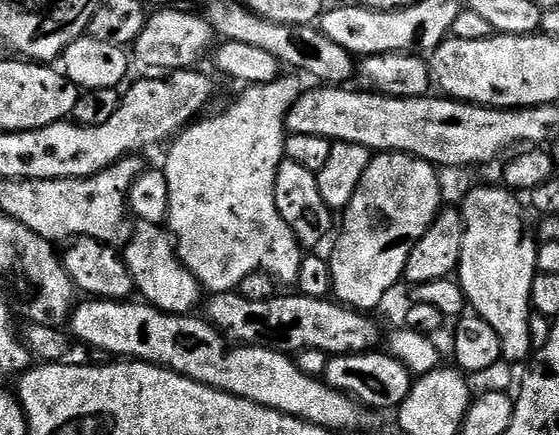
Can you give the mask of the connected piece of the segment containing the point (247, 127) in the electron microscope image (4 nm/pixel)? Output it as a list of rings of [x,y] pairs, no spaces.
[[[281,75],[273,83],[244,88],[244,93],[224,113],[208,121],[196,120],[170,142],[167,165],[162,166],[169,183],[169,211],[165,225],[180,261],[193,271],[204,290],[211,293],[238,290],[241,279],[254,273],[268,273],[276,282],[283,284],[284,281],[291,286],[298,282],[305,253],[289,223],[281,219],[281,211],[277,211],[275,202],[277,171],[285,159],[283,142],[287,110],[305,92],[305,85],[298,79],[295,75]]]

